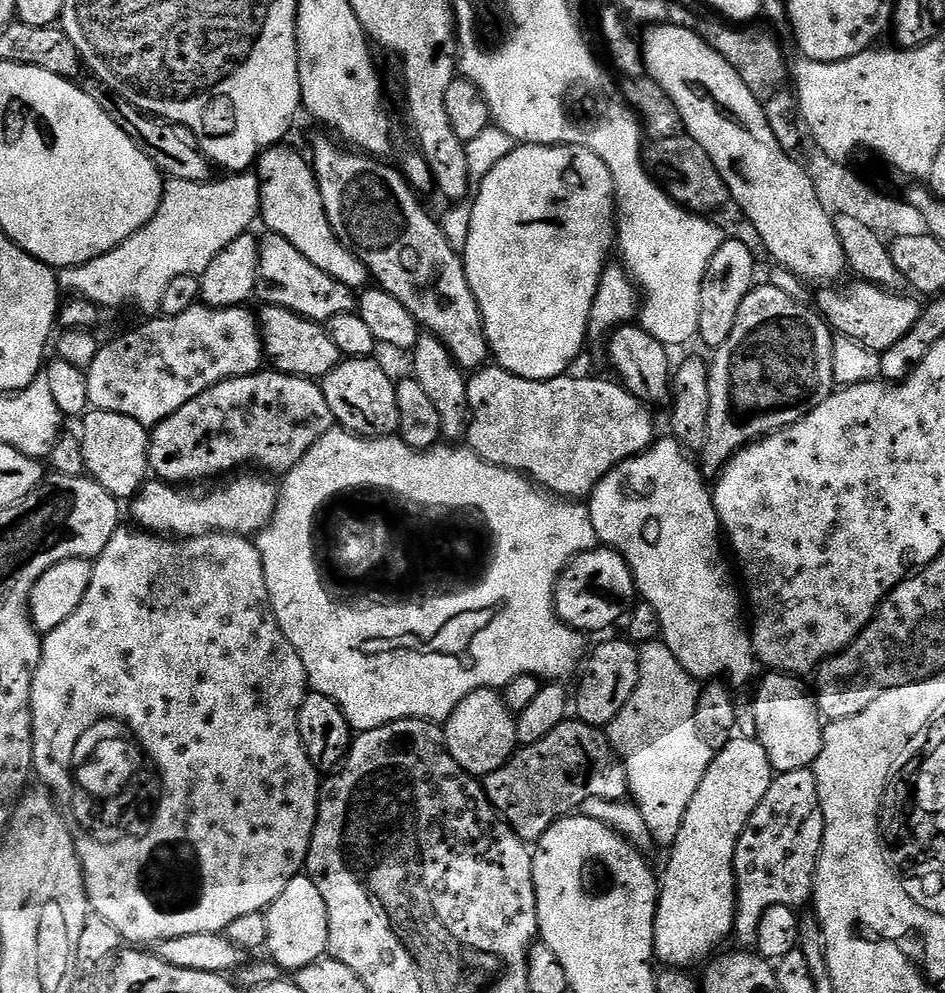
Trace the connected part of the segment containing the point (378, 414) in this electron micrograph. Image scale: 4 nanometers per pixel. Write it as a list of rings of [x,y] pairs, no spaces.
[[[344,358],[330,374],[322,377],[322,387],[326,394],[326,402],[332,411],[333,421],[345,432],[355,432],[357,436],[375,438],[399,433],[400,415],[398,414],[397,381],[379,364],[376,358]]]

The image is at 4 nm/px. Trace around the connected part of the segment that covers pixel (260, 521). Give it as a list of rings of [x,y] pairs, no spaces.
[[[236,474],[227,482],[217,483],[213,492],[181,490],[163,482],[145,483],[131,501],[132,516],[141,529],[153,534],[171,534],[183,538],[206,532],[234,532],[238,536],[251,537],[260,533],[272,521],[280,494],[277,485],[272,485],[267,475],[244,475],[248,474]]]

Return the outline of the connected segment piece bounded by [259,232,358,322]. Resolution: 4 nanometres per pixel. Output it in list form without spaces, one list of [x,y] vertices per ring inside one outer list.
[[[268,232],[265,237],[260,240],[259,279],[263,291],[264,288],[268,291],[264,296],[265,305],[277,304],[317,322],[327,322],[334,314],[346,314],[357,307],[358,296],[353,289],[318,270],[318,266],[314,266],[306,254],[294,250],[286,238],[276,232]]]

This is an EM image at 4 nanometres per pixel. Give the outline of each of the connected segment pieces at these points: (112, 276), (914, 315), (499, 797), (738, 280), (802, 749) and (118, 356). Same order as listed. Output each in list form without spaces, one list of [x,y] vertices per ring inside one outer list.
[[[251,171],[225,177],[225,180],[213,178],[206,182],[169,179],[154,218],[142,230],[130,234],[126,242],[114,246],[114,250],[77,268],[59,269],[61,289],[85,296],[104,310],[133,304],[148,312],[144,314],[159,313],[162,298],[174,278],[182,278],[182,274],[200,276],[234,238],[245,235],[255,220],[257,223],[260,179]]]
[[[855,282],[855,283],[856,284],[848,284],[845,286],[845,288],[838,289],[837,292],[828,292],[832,290],[817,291],[820,293],[818,293],[817,296],[815,293],[814,304],[815,304],[815,300],[817,304],[817,305],[815,304],[815,307],[818,309],[819,315],[823,317],[823,319],[828,321],[833,333],[854,338],[859,344],[865,344],[867,348],[871,348],[873,352],[879,352],[879,353],[885,352],[890,346],[894,346],[894,342],[898,342],[902,338],[906,338],[906,334],[910,334],[910,326],[914,326],[914,322],[918,322],[918,318],[920,317],[920,313],[922,311],[921,301],[917,299],[915,295],[912,294],[908,294],[908,297],[896,296],[900,294],[897,294],[895,291],[889,290],[887,288],[880,288],[876,284],[869,284],[867,282]]]
[[[569,718],[554,726],[542,742],[525,744],[513,755],[508,763],[483,777],[484,792],[496,811],[516,829],[517,834],[525,842],[535,842],[542,838],[546,830],[564,816],[571,816],[583,809],[590,798],[606,798],[607,800],[623,800],[629,795],[628,775],[620,756],[612,749],[607,735],[601,729],[583,724],[578,718]]]
[[[725,238],[722,246],[710,258],[710,266],[706,270],[706,278],[702,282],[702,302],[698,306],[698,338],[700,342],[709,344],[712,350],[720,348],[726,338],[730,338],[730,330],[734,330],[734,322],[738,318],[738,310],[757,283],[756,256],[740,240]]]
[[[775,670],[760,684],[752,704],[752,720],[756,723],[755,739],[759,740],[766,758],[770,758],[773,773],[812,768],[824,748],[824,729],[820,709],[815,699],[804,689],[803,679]]]
[[[197,306],[186,310],[186,314],[178,314],[177,316],[160,316],[159,318],[148,318],[141,328],[136,328],[133,332],[124,332],[121,336],[116,336],[112,341],[101,343],[98,354],[94,354],[94,362],[90,362],[90,366],[86,370],[88,380],[88,403],[95,411],[113,412],[114,414],[126,414],[126,418],[134,418],[138,423],[145,426],[155,426],[161,424],[166,418],[170,418],[170,414],[174,414],[174,410],[182,410],[182,406],[186,406],[186,402],[190,402],[190,398],[198,398],[198,394],[202,394],[206,390],[210,390],[210,386],[214,386],[223,380],[229,380],[235,376],[249,376],[255,372],[261,371],[263,360],[266,360],[264,350],[264,337],[260,334],[260,321],[257,313],[247,312],[247,307],[238,308],[210,308],[207,306]]]

